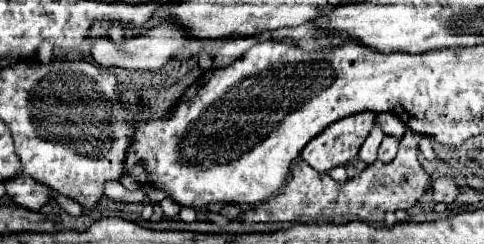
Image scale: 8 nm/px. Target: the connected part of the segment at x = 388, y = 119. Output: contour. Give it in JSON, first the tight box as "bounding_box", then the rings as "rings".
{"bounding_box":[376,112,407,140],"rings":[[[384,112],[376,115],[376,122],[382,127],[385,135],[391,135],[399,140],[402,139],[407,131],[406,125],[396,117],[393,113]]]}

